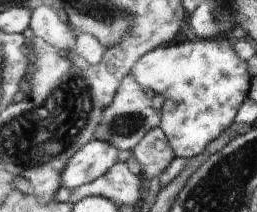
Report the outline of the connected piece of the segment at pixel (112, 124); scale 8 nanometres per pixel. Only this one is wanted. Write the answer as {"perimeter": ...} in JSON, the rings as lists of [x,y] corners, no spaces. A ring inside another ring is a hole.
{"perimeter":[[[129,73],[124,76],[115,100],[105,108],[94,138],[112,144],[118,151],[132,150],[147,132],[160,126],[161,113],[161,110],[152,108],[151,99],[145,95],[136,78]]]}

